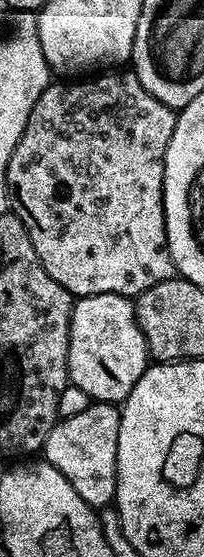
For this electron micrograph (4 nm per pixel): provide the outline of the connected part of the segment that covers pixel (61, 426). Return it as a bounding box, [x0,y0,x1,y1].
[43,402,121,510]

